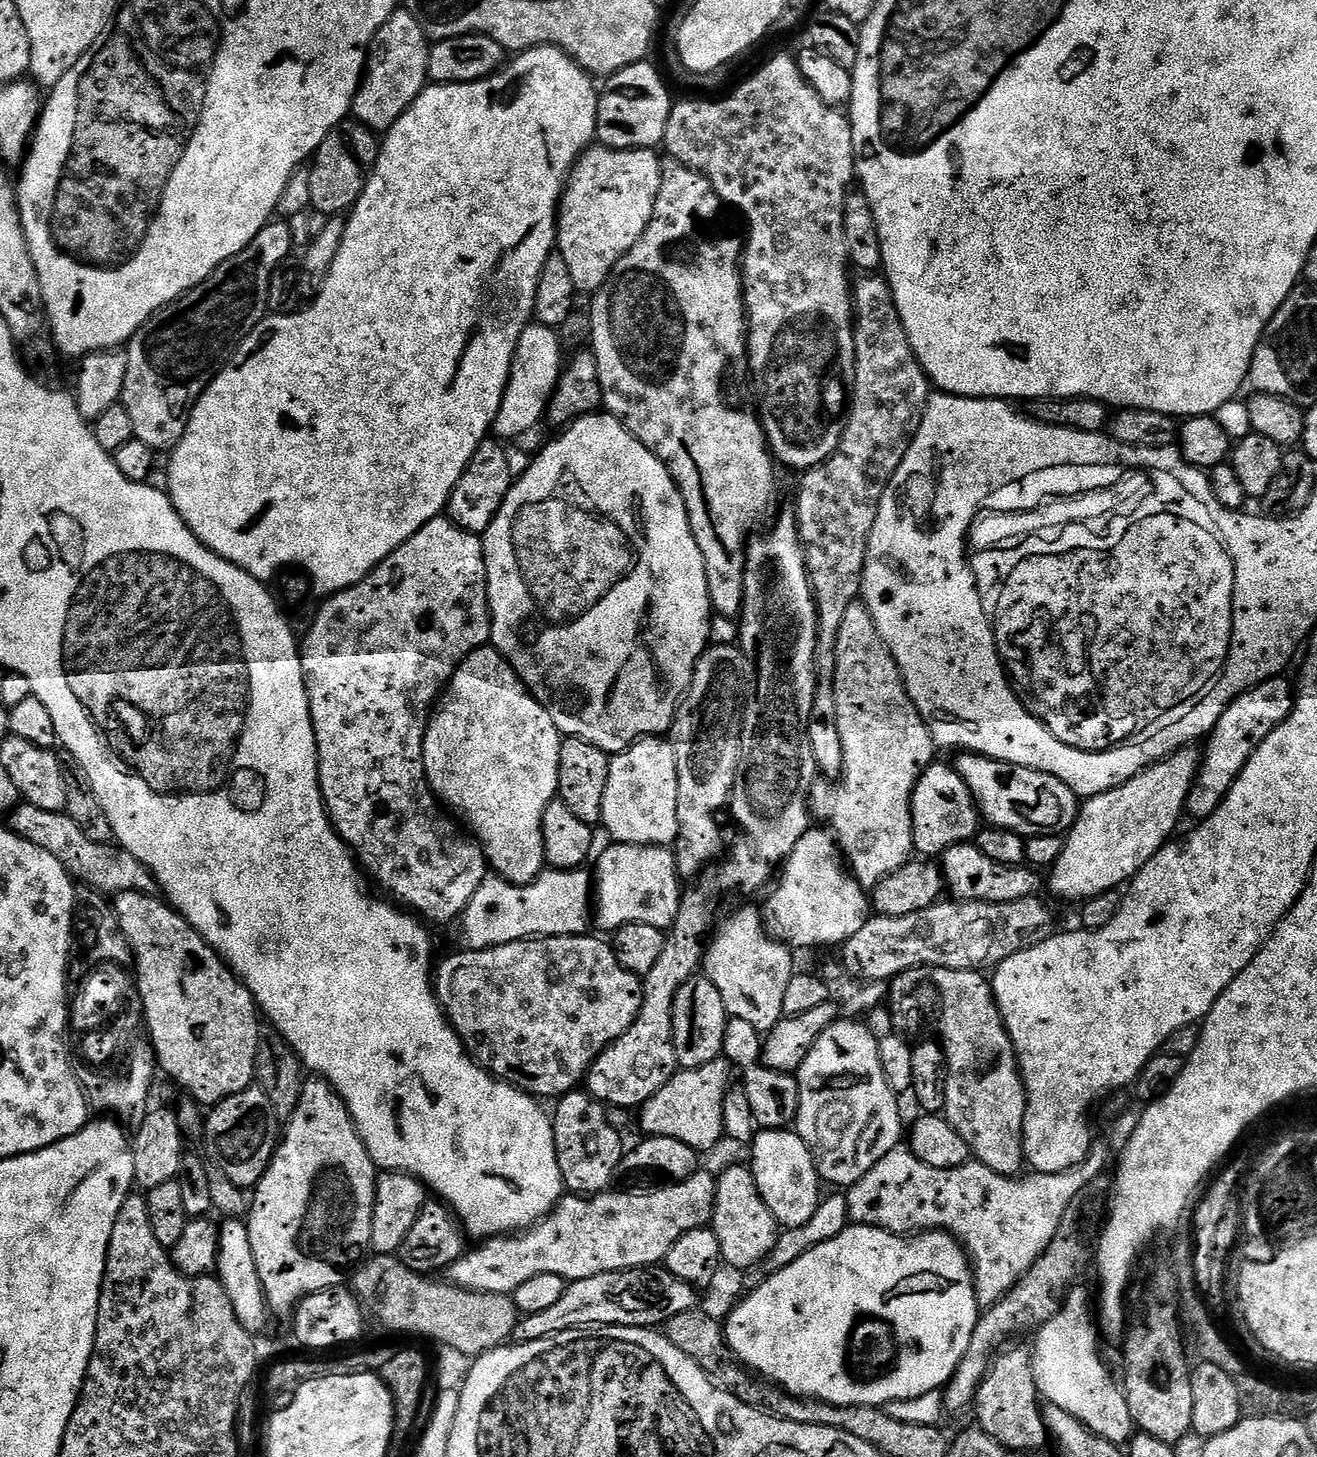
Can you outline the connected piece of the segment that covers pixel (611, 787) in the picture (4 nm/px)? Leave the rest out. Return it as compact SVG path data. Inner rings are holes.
M646 736L609 759L610 778L602 798L602 828L617 844L675 845L678 838L678 762L672 741Z

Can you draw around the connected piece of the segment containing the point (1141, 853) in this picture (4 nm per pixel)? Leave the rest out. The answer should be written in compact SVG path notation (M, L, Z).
M1189 746L1181 748L1180 751L1175 752L1172 756L1169 756L1167 760L1160 760L1157 764L1150 765L1150 767L1142 774L1138 774L1134 778L1130 778L1130 782L1126 782L1121 788L1106 790L1106 794L1098 794L1097 796L1087 797L1087 799L1079 805L1076 820L1066 833L1064 849L1062 850L1062 858L1058 858L1058 862L1052 865L1050 869L1050 875L1052 875L1052 877L1050 877L1049 880L1047 877L1046 888L1049 888L1049 890L1052 891L1053 894L1060 900L1076 900L1075 902L1083 902L1092 896L1097 896L1103 892L1111 892L1119 889L1121 886L1127 885L1131 880L1133 880L1142 870L1142 866L1146 866L1146 862L1150 862L1150 858L1154 858L1154 854L1158 854L1158 850L1164 847L1169 840L1173 839L1175 832L1172 831L1175 830L1176 823L1179 822L1180 816L1183 817L1185 815L1184 803L1190 794L1190 786L1194 782L1196 772L1200 768L1200 758L1201 753L1197 751L1195 747Z

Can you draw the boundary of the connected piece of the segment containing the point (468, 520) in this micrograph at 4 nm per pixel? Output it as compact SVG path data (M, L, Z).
M496 438L482 441L450 494L446 516L462 530L483 534L490 522L494 522L498 510L502 510L502 502L506 502L506 494L514 483L514 472L512 476L512 464L508 461L508 452L503 447L507 448Z

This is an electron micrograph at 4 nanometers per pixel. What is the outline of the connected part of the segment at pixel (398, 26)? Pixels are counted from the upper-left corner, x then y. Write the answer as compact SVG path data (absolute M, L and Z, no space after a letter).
M398 10L376 32L372 40L372 47L368 50L368 58L360 81L360 89L356 91L356 98L352 102L351 115L360 123L371 128L377 134L387 133L392 124L403 112L418 98L420 91L429 83L428 79L428 49L429 37L424 35L424 29L420 27L418 18L406 10Z

